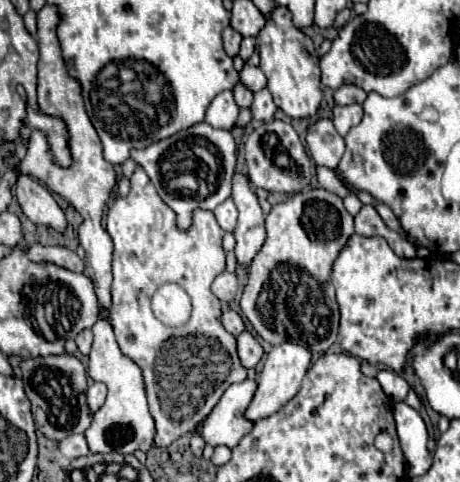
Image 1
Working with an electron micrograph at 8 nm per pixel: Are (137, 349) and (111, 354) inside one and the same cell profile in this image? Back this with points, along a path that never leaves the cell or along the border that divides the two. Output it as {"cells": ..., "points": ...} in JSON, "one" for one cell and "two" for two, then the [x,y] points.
{"cells":"two","points":[[104,316],[113,326],[117,343],[123,355],[134,359],[135,363],[138,363],[139,367],[143,370],[148,406],[155,420],[156,427]]}

